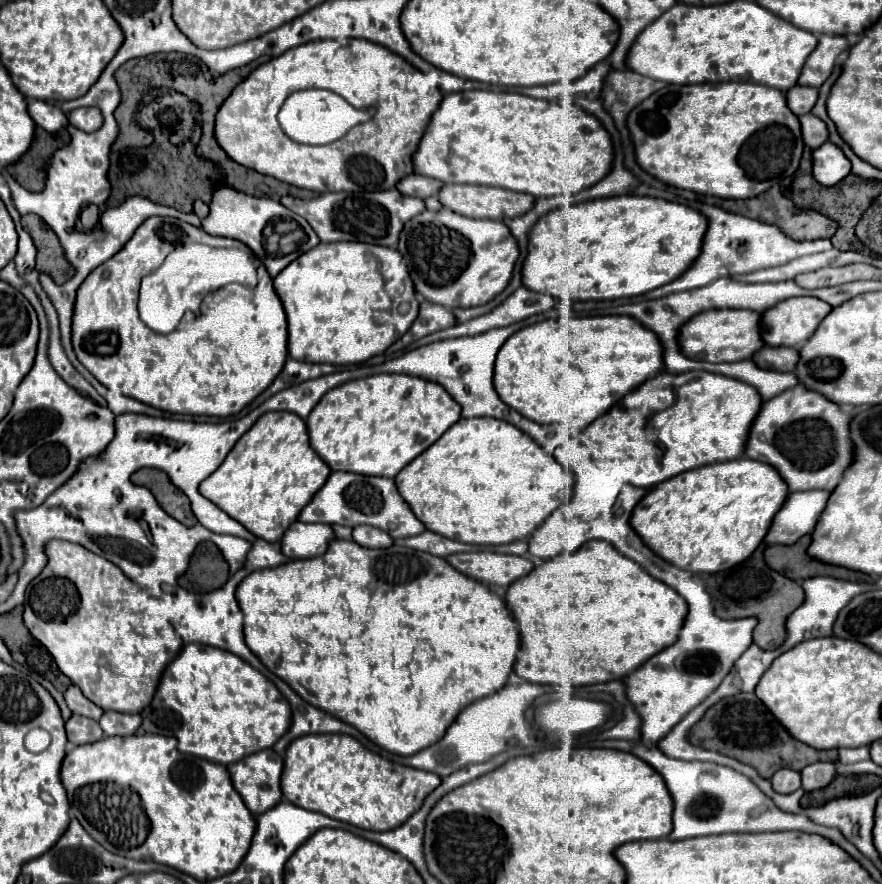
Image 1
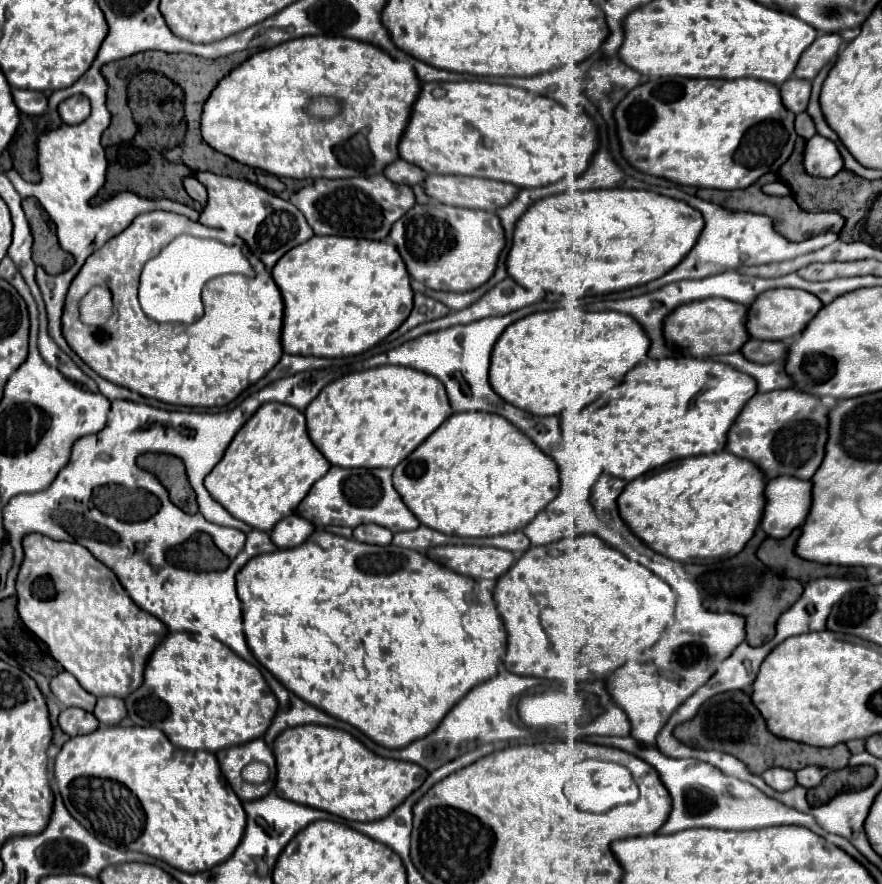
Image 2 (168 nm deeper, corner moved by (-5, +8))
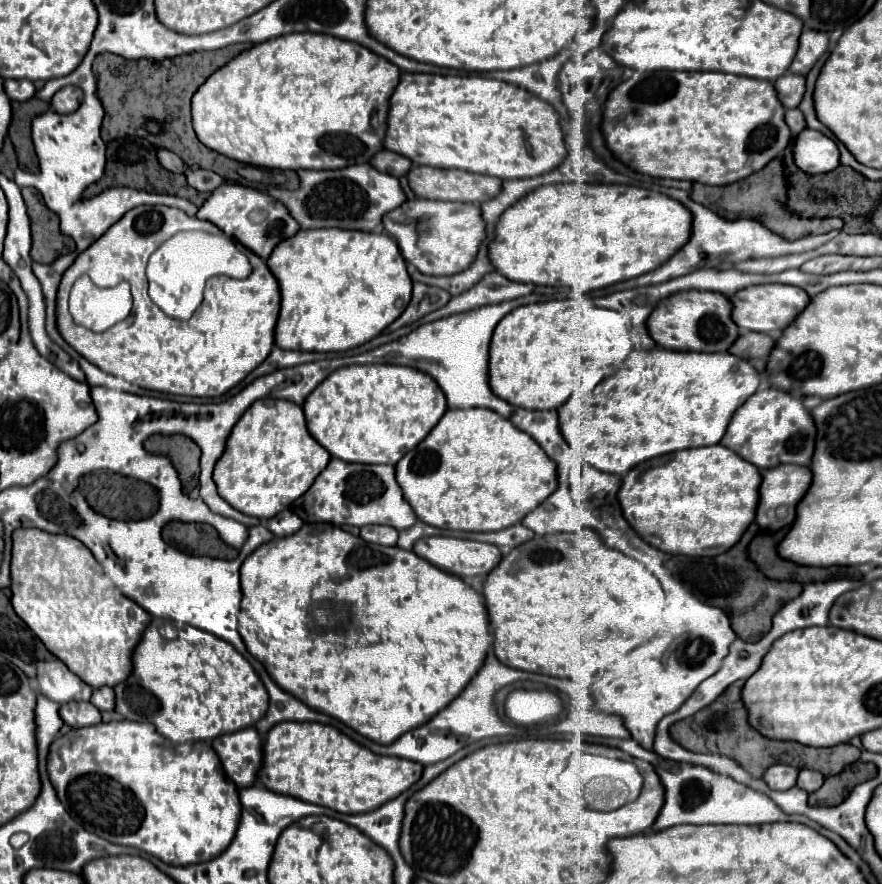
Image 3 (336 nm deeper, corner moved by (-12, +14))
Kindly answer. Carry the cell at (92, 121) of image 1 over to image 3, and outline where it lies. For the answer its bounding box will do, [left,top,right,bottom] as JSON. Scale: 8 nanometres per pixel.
[50,86,84,114]

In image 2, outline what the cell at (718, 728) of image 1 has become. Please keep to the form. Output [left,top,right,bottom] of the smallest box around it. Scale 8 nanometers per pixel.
[673,690,851,774]

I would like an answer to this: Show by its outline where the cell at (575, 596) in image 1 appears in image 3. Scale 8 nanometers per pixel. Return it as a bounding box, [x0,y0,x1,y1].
[482,530,664,680]

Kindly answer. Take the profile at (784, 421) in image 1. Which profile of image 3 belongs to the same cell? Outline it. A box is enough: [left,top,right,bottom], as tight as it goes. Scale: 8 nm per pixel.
[720,388,816,470]

